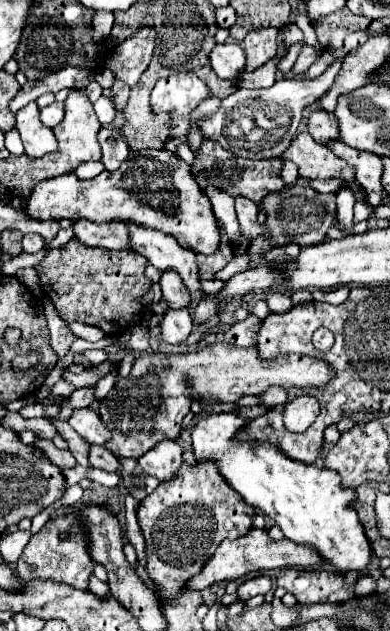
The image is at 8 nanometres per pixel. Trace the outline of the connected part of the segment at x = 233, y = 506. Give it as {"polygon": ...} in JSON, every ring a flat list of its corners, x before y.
{"polygon":[[199,460,195,466,183,462,177,478,169,480,167,484,161,482,159,488,151,492,137,510,137,520,147,542,147,574,157,584,159,596,173,598,185,586,187,578,203,568,203,564,211,558,215,548,225,538,239,538,253,528,253,516,255,508,243,504,243,498,219,474,219,466,215,464,215,460]]}

